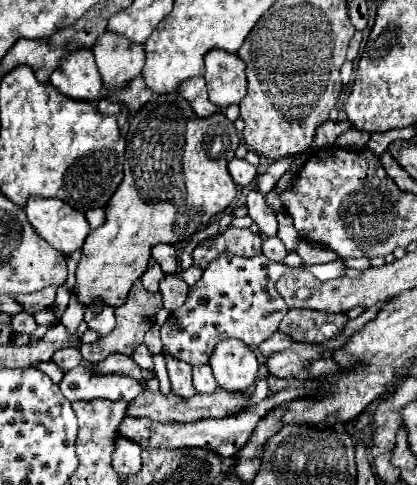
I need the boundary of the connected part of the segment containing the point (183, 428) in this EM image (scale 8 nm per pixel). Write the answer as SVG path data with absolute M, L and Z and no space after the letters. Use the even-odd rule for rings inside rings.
M287 388L283 392L271 394L267 396L263 402L259 402L257 406L249 408L249 410L241 410L237 414L225 416L225 418L207 418L207 420L199 420L199 422L189 422L189 424L179 424L179 422L169 422L169 424L161 424L161 422L153 422L153 420L145 420L145 418L125 418L123 424L119 426L119 434L137 442L141 448L205 448L215 452L217 456L221 456L223 464L229 466L233 456L237 454L237 450L249 440L251 432L255 430L257 422L275 406L281 406L285 402L291 402L295 398L301 396L311 396L311 388Z

